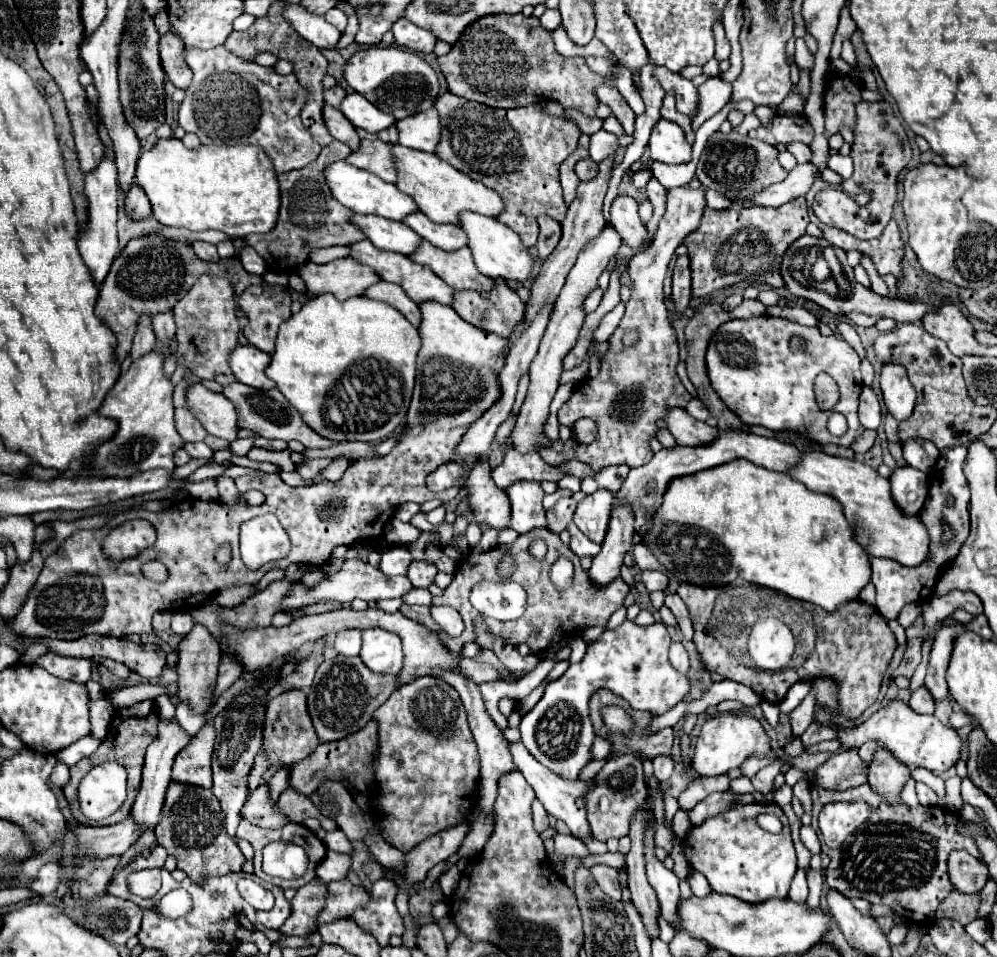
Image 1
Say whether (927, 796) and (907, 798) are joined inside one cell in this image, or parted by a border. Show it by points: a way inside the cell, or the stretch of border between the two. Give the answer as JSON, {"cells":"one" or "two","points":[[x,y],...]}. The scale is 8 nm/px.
{"cells":"two","points":[[916,782],[915,789],[918,795],[919,805]]}

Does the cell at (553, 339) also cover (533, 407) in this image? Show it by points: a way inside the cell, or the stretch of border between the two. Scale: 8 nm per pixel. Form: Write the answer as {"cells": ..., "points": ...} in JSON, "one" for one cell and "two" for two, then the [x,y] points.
{"cells":"one","points":[[546,371]]}

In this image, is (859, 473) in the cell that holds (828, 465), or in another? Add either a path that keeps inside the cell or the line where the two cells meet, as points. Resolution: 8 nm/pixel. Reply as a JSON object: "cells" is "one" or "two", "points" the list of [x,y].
{"cells":"one","points":[[845,473]]}

